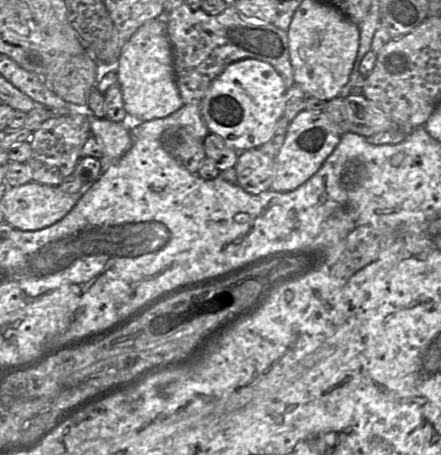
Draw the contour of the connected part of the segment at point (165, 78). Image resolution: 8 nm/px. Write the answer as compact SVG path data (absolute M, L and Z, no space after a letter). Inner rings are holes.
M165 14L163 18L154 18L150 19L149 21L145 22L129 39L129 41L125 44L125 46L122 49L122 52L120 54L120 57L118 59L118 85L121 88L122 94L123 94L123 100L124 100L124 108L129 116L132 118L136 118L139 120L147 121L147 120L153 120L156 118L163 118L171 115L175 111L177 111L179 108L181 108L184 103L182 101L182 98L180 96L178 87L175 82L175 74L174 74L174 67L173 67L173 56L172 56L172 49L171 44L168 37L167 32L167 24L165 20Z

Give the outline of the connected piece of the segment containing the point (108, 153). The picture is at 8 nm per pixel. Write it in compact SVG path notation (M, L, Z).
M88 115L91 125L91 134L101 145L103 156L101 174L111 165L119 161L132 147L132 137L129 129L121 122L113 122L107 118L98 118Z

